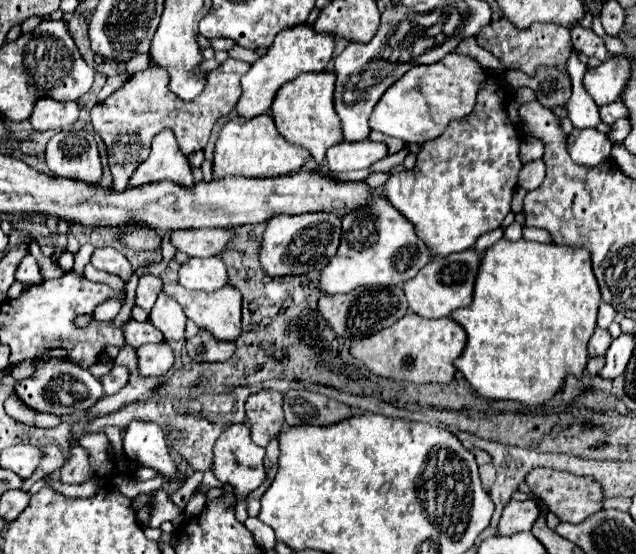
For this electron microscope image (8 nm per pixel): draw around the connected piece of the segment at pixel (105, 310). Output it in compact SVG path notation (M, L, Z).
M109 298L105 300L103 304L99 304L93 312L93 318L95 320L101 320L101 322L111 322L117 314L119 314L119 308L121 308L121 300L117 298Z

